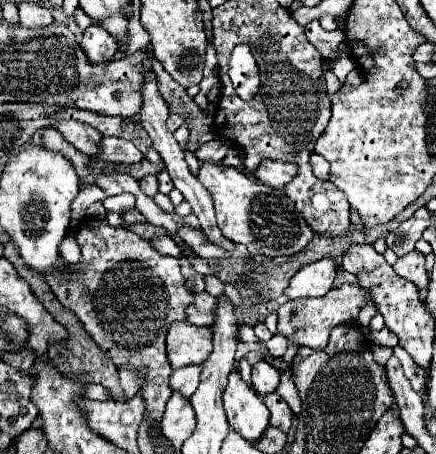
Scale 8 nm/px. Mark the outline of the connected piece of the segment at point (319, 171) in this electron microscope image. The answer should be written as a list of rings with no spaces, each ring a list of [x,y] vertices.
[[[310,155],[310,165],[314,167],[314,175],[320,179],[320,181],[326,181],[328,179],[328,173],[330,173],[330,163],[320,157],[320,155]]]

